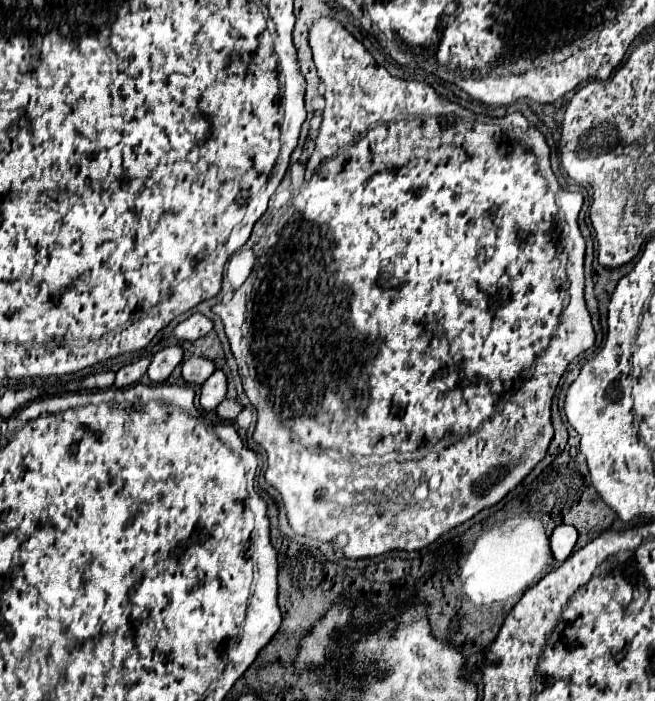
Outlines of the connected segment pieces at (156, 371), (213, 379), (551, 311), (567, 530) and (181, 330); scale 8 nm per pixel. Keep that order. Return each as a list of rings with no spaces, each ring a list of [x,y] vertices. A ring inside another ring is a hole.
[[[167,346],[153,356],[149,370],[147,370],[147,376],[151,378],[151,382],[159,384],[169,378],[169,374],[175,370],[175,366],[181,360],[183,360],[183,348],[181,346]]]
[[[215,370],[207,382],[201,386],[201,406],[205,410],[215,410],[217,404],[225,398],[227,394],[227,378],[225,378],[225,372],[223,370]]]
[[[319,18],[309,28],[309,46],[313,50],[319,78],[327,88],[321,132],[309,158],[309,170],[313,174],[305,174],[305,182],[299,188],[299,194],[289,202],[291,210],[263,240],[257,252],[257,264],[253,270],[255,280],[251,284],[253,290],[249,300],[247,290],[241,288],[235,292],[231,302],[213,306],[213,312],[219,314],[225,324],[233,356],[239,364],[243,390],[247,392],[251,404],[257,408],[259,418],[253,440],[259,442],[269,456],[265,480],[281,492],[291,528],[301,536],[325,542],[345,534],[347,542],[343,546],[343,554],[347,558],[379,556],[391,550],[419,550],[431,544],[433,538],[463,524],[483,508],[489,508],[505,498],[505,494],[511,492],[547,452],[547,446],[553,438],[551,400],[559,378],[575,356],[595,344],[591,316],[583,300],[586,241],[577,226],[577,214],[584,198],[579,192],[562,190],[551,168],[551,151],[545,144],[545,138],[520,112],[514,113],[517,121],[516,118],[510,118],[512,121],[500,118],[498,124],[479,122],[467,116],[467,112],[457,104],[445,102],[441,96],[437,96],[429,84],[391,76],[375,62],[365,46],[355,40],[339,20],[333,18]],[[315,160],[329,162],[321,162],[321,166],[315,170]],[[247,302],[253,306],[255,326],[249,330]],[[339,478],[343,478],[341,490],[337,486]]]
[[[561,524],[553,528],[549,536],[549,546],[551,546],[551,554],[555,556],[555,560],[563,562],[573,552],[575,542],[577,542],[577,530],[573,526]]]
[[[195,312],[195,314],[191,314],[187,320],[183,320],[183,322],[179,322],[179,324],[175,326],[175,336],[177,336],[179,340],[189,340],[189,342],[193,342],[193,340],[205,336],[211,328],[213,328],[213,322],[211,322],[207,316]]]

